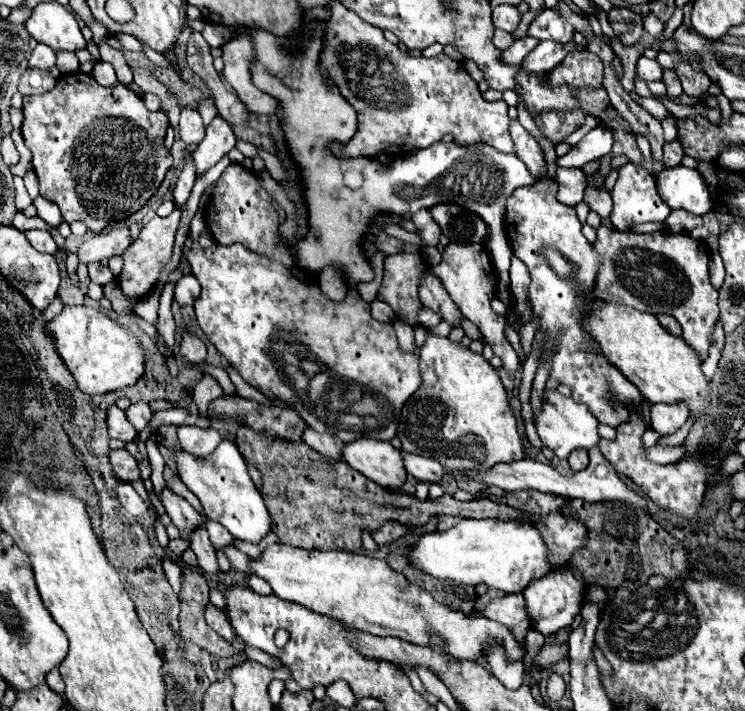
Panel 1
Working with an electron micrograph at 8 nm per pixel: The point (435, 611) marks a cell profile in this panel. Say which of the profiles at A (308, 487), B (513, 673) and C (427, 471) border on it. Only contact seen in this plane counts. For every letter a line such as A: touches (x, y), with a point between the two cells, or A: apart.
A: touches (317, 548)
B: touches (503, 651)
C: apart

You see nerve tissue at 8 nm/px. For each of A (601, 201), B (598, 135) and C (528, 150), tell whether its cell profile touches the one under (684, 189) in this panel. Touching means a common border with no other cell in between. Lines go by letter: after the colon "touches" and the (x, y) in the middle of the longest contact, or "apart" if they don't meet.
A: apart
B: apart
C: apart

